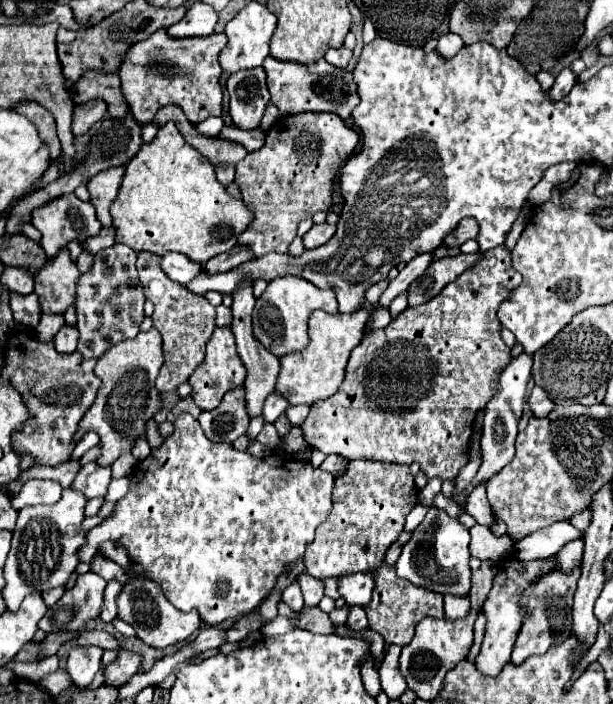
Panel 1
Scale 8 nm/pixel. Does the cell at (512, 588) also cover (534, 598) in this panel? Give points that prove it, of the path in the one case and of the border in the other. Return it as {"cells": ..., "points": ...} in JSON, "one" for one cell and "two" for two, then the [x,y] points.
{"cells":"two","points":[[510,662],[512,650],[524,617],[524,609],[520,606],[522,594],[535,581],[543,578],[552,570]]}

